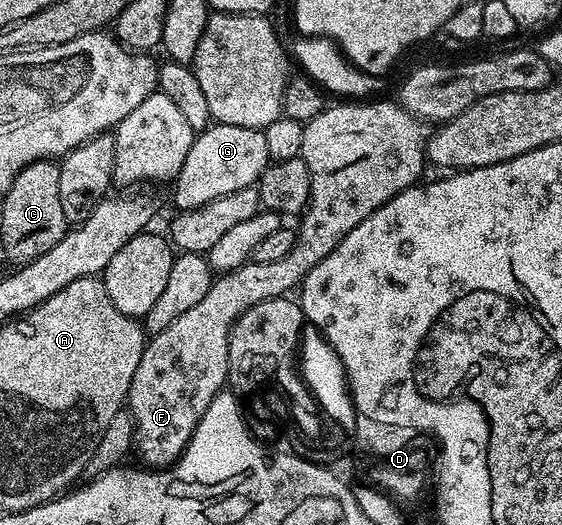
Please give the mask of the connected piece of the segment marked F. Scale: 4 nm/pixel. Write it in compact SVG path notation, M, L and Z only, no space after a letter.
M348 100L340 104L344 106L332 106L332 104L328 104L325 105L321 114L314 116L311 120L304 123L300 159L306 164L306 172L308 173L308 204L305 206L303 215L299 219L299 222L301 221L300 230L298 229L296 239L290 248L290 252L286 252L286 256L282 256L282 260L273 260L271 264L262 264L261 262L249 260L238 268L223 271L223 273L213 281L210 292L206 292L206 296L202 296L202 300L198 300L198 304L194 304L194 308L189 308L187 312L182 312L182 316L178 316L178 320L174 320L174 324L170 324L170 328L166 328L162 332L151 335L150 341L145 345L144 351L142 352L142 360L138 360L138 368L134 368L134 380L130 380L128 401L126 403L127 413L132 415L134 454L137 454L137 456L144 461L141 463L143 463L145 467L167 468L172 466L177 458L180 457L183 450L188 447L189 440L194 436L194 428L202 420L206 408L210 408L212 401L225 389L228 381L228 331L231 330L234 323L240 319L242 312L254 308L254 304L262 304L262 300L283 298L291 295L293 291L303 283L304 277L322 260L326 260L326 256L330 256L330 252L334 252L334 248L338 248L338 244L342 239L345 238L351 230L358 228L358 224L362 224L362 220L366 220L366 216L370 216L378 208L382 208L382 204L386 204L391 198L398 196L398 192L415 186L421 181L420 173L423 172L424 166L426 167L426 147L430 133L429 127L425 125L421 119L415 118L412 113L395 101L392 101L393 103L372 101L376 100Z

